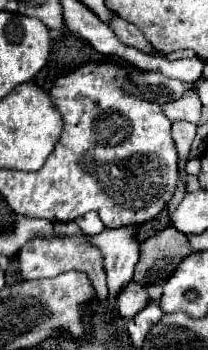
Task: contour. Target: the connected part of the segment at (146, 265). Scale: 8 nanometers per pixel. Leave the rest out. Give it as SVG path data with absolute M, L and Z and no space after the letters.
M169 226L141 244L141 258L133 280L147 290L151 300L159 300L163 284L191 252L187 236Z

